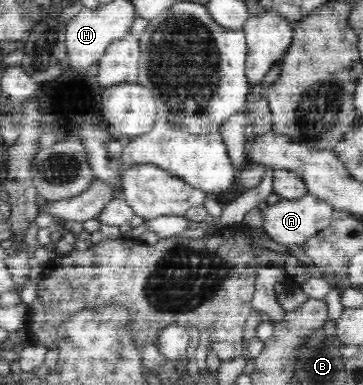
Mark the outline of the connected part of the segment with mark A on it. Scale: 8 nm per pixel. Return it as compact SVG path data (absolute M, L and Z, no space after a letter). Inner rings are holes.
M308 193L303 195L302 198L281 199L268 206L264 211L262 229L274 242L286 247L292 244L303 245L310 236L314 236L320 230L330 226L334 215L336 215L336 210L329 202Z

